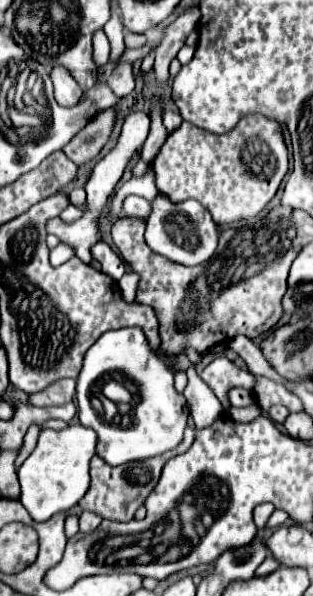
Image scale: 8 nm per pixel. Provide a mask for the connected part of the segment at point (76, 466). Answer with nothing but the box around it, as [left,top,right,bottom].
[18,423,98,521]

